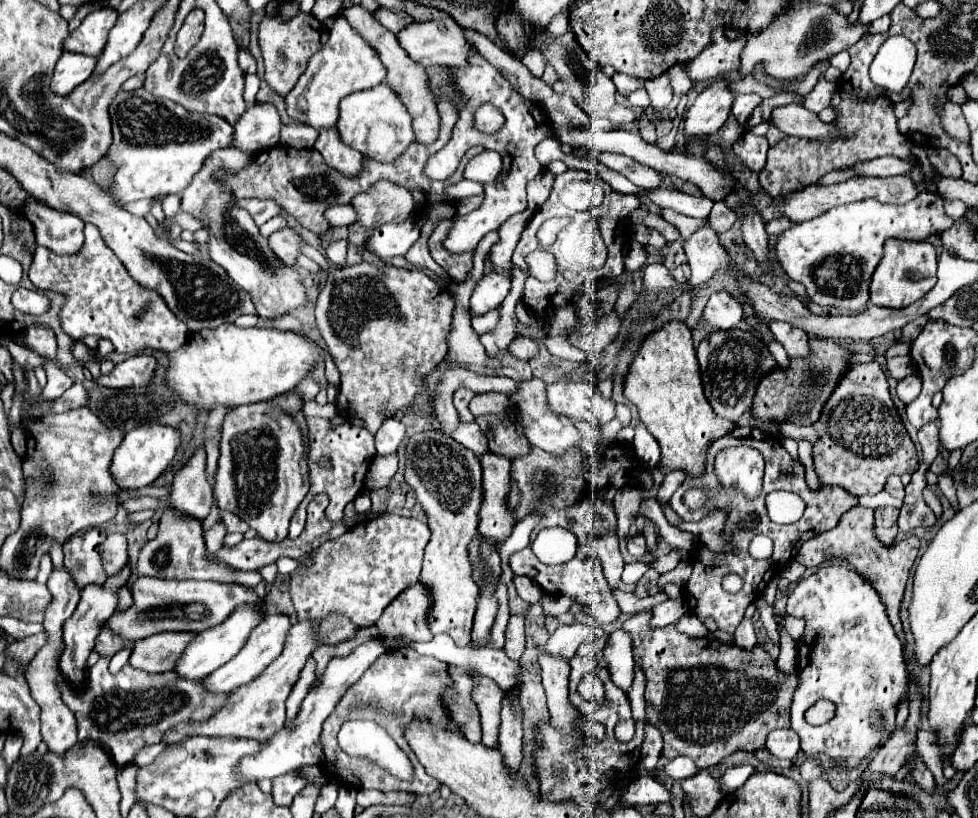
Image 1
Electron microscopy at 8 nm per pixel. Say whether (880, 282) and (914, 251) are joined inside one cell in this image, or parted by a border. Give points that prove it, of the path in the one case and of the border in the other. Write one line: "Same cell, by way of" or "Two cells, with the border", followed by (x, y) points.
Same cell, by way of (895, 278)

